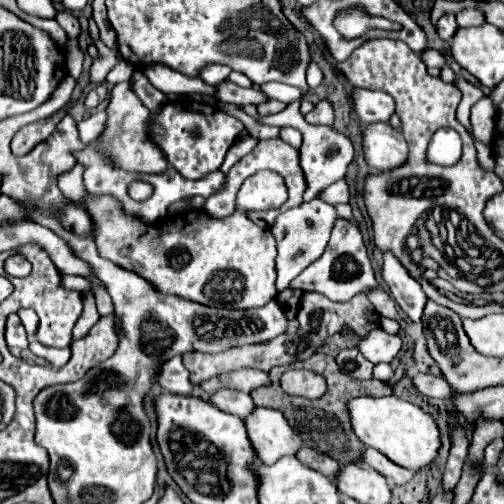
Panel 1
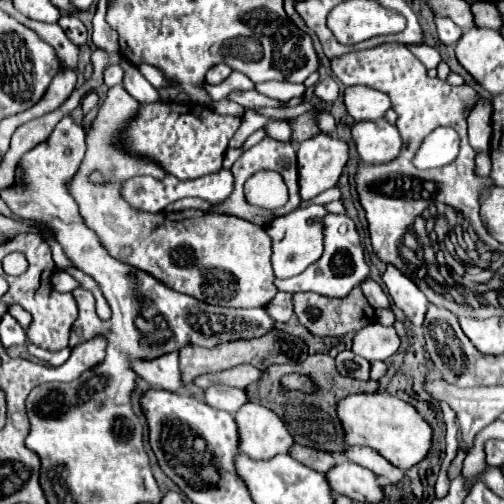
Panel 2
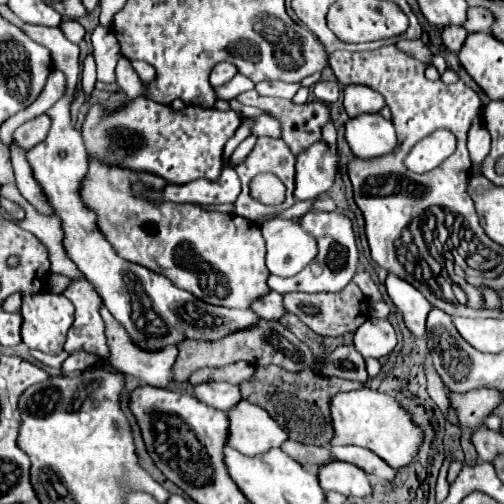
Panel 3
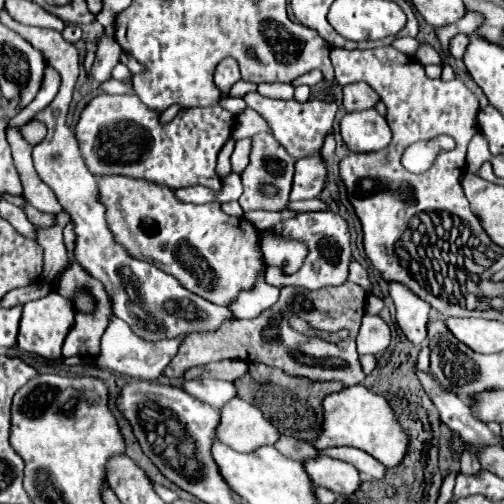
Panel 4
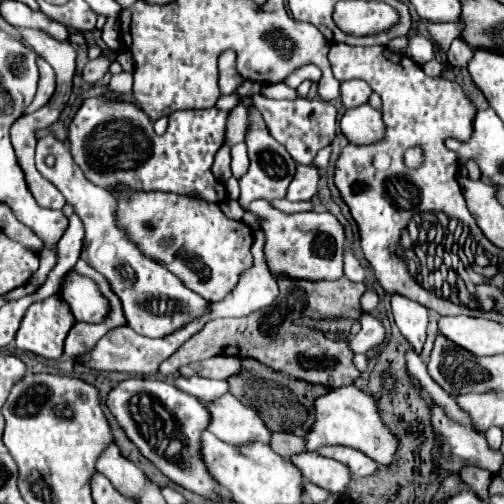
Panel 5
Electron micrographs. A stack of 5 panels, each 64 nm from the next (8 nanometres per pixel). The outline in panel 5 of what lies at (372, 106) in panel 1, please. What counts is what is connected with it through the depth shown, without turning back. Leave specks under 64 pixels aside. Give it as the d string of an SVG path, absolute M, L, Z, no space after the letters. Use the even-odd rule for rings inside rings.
M346 80L340 84L340 96L346 108L354 108L368 102L368 96L372 94L372 88L364 80Z

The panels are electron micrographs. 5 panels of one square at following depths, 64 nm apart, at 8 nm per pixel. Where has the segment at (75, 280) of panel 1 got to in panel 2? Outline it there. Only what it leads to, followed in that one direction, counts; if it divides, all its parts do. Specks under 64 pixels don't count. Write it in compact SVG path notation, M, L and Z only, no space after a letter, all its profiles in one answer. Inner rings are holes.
M54 272L52 286L54 286L56 292L70 292L70 288L76 288L78 282L70 274L66 274L66 272Z

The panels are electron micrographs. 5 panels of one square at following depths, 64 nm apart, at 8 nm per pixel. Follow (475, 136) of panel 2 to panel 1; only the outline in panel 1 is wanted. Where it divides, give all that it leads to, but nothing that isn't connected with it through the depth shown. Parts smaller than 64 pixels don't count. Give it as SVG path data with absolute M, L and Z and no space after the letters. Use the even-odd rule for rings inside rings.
M484 96L482 100L478 100L472 106L472 114L470 114L470 126L472 126L472 138L488 144L492 140L492 132L494 132L494 104L490 100L490 96Z

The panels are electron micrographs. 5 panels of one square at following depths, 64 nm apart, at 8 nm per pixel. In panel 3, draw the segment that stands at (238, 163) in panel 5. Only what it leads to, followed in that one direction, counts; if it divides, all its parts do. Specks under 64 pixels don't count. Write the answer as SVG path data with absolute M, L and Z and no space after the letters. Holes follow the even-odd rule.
M250 136L244 142L240 142L240 146L232 154L232 166L238 166L238 164L242 164L246 160L246 156L250 154L250 150L254 148L254 142L256 142L256 136Z

